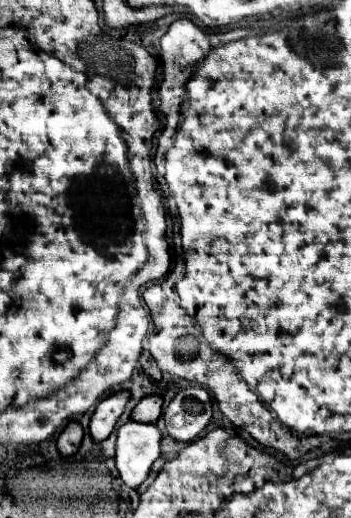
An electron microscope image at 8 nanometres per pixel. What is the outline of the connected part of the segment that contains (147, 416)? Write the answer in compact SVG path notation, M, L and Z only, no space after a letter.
M149 395L149 397L143 397L137 407L133 409L131 413L131 419L137 421L137 423L155 423L161 415L161 405L163 405L163 399L159 395Z

